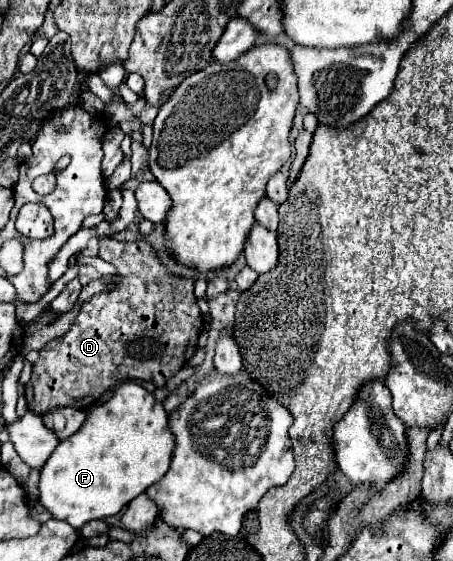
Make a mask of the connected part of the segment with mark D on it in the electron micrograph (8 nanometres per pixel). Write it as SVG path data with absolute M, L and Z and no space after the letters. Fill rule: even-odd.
M102 237L100 259L108 261L118 269L120 281L112 291L90 297L82 305L74 327L64 337L58 337L40 349L40 357L32 365L32 377L26 383L24 393L28 409L32 413L42 415L54 407L86 409L94 405L108 389L126 379L150 381L152 385L164 389L166 383L196 353L198 337L202 333L202 311L194 297L194 279L172 275L168 267L158 259L156 249L146 241L122 243L112 237Z

